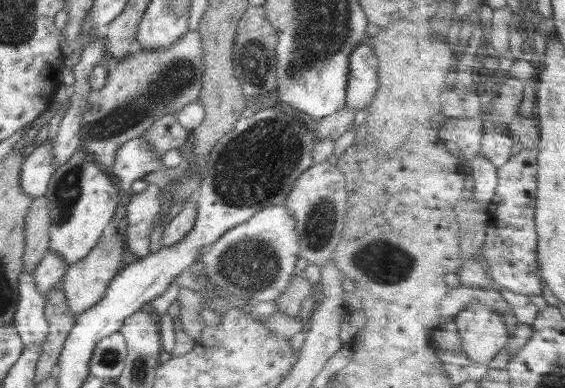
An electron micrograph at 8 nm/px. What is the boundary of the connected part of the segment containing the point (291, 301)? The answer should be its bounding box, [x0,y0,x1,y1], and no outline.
[275,273,320,317]

